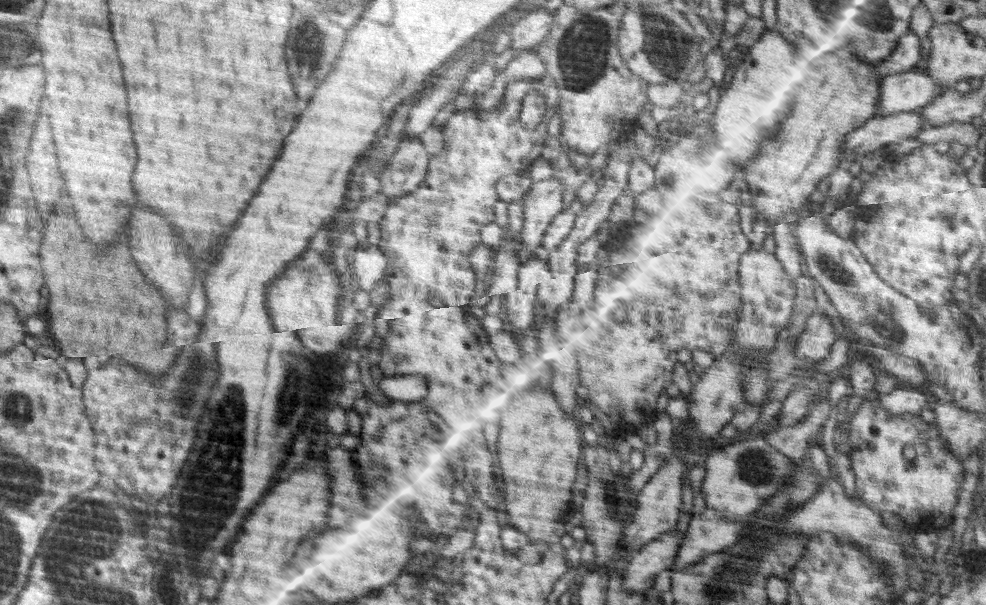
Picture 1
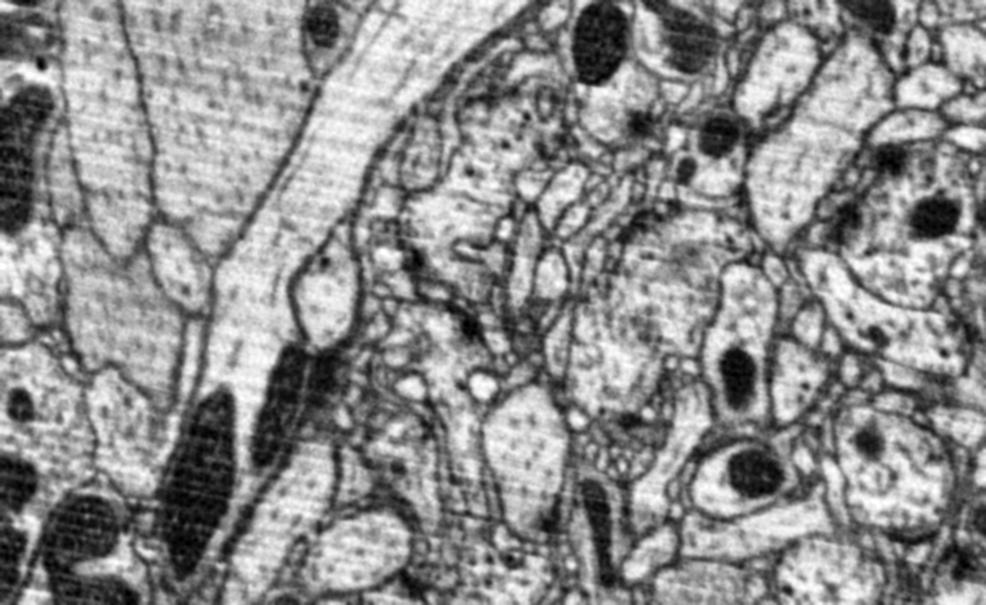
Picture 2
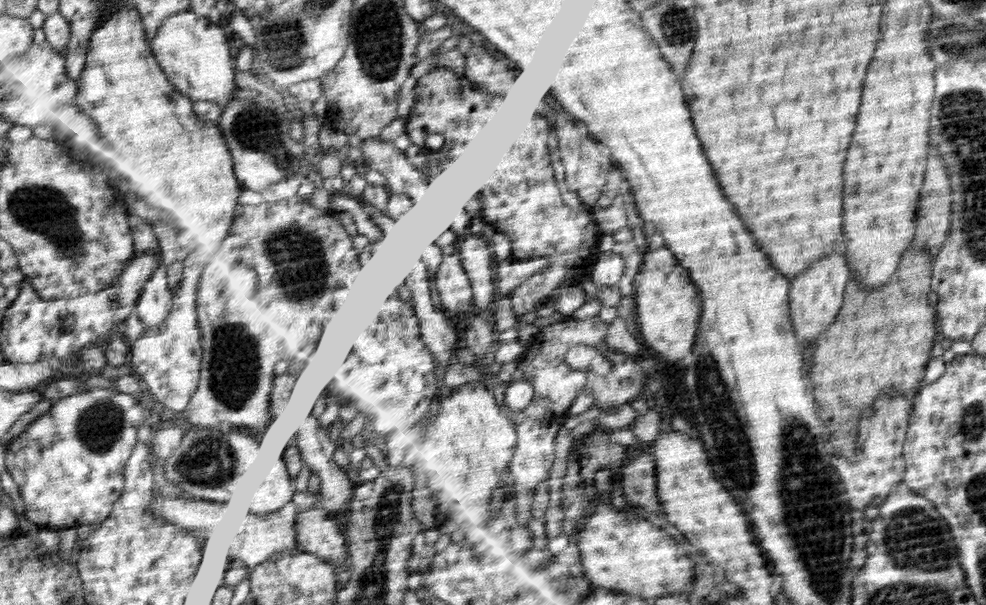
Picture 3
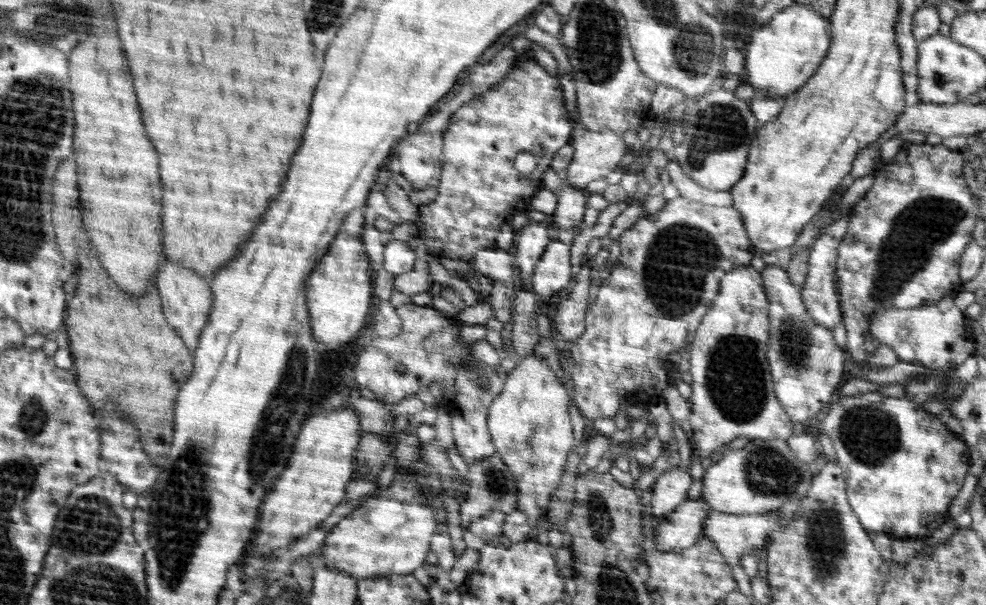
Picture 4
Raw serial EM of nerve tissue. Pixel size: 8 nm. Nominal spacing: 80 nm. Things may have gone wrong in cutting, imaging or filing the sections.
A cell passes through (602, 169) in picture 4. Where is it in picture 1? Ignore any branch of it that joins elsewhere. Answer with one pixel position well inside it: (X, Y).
(545, 203)

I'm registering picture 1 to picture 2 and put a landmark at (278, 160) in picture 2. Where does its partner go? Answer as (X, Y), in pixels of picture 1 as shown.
(263, 167)

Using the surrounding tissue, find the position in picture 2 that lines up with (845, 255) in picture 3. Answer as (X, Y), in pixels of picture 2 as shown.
(154, 245)

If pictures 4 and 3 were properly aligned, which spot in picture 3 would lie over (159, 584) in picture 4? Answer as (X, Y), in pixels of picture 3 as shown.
(844, 596)

